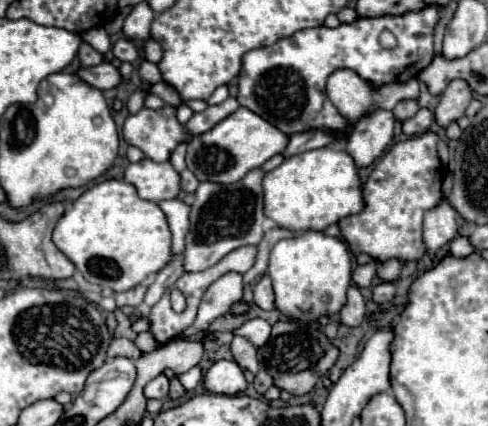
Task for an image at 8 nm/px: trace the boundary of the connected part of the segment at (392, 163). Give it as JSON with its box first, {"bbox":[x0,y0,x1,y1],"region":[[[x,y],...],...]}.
{"bbox":[340,131,442,261],"region":[[[428,131],[420,137],[398,141],[376,163],[368,181],[364,183],[366,209],[358,215],[340,219],[342,237],[354,255],[368,253],[376,261],[400,259],[418,261],[426,253],[422,241],[424,213],[442,201],[442,163],[436,151],[438,135]]]}

